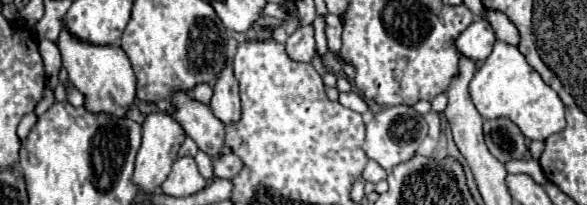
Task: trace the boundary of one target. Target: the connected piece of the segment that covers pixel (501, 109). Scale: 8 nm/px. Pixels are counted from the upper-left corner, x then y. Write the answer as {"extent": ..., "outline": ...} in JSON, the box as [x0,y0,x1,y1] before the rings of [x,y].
{"extent":[470,41,566,139],"outline":[[[496,41],[492,55],[476,71],[470,81],[470,95],[484,119],[508,117],[526,139],[548,139],[552,133],[560,133],[566,125],[564,103],[560,97],[542,81],[542,77],[526,63],[524,55],[502,41]]]}

